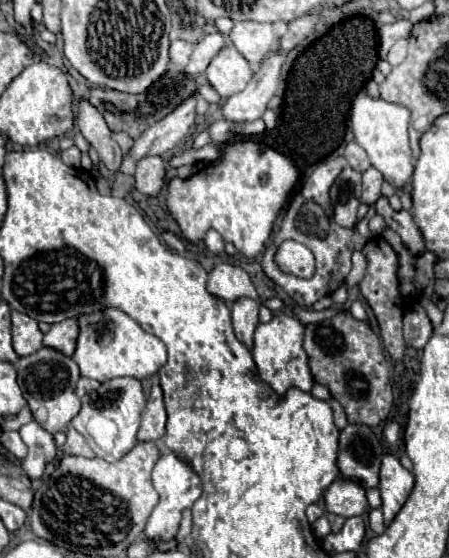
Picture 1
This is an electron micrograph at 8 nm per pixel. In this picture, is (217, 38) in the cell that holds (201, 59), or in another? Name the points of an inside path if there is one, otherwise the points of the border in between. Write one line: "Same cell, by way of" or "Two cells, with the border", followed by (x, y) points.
Same cell, by way of (206, 49)

